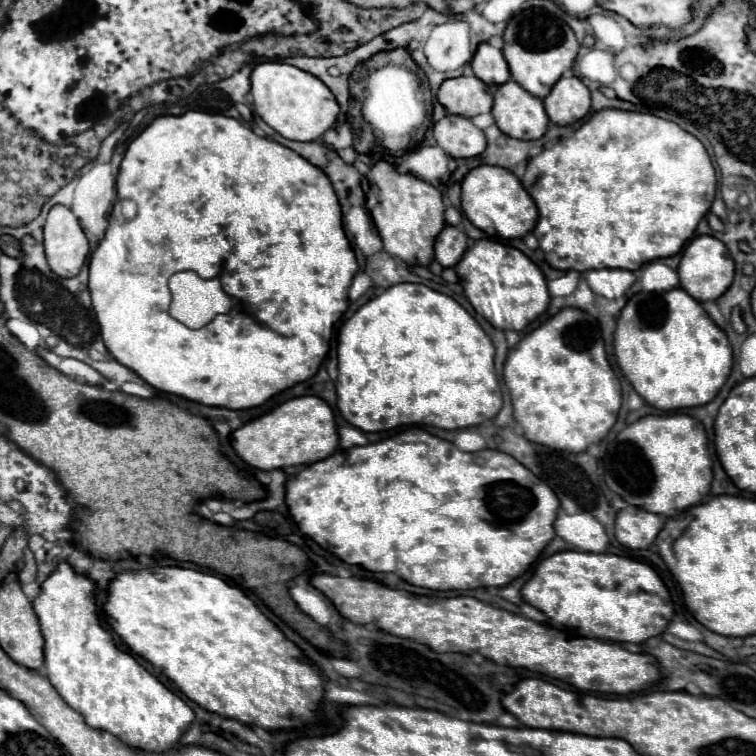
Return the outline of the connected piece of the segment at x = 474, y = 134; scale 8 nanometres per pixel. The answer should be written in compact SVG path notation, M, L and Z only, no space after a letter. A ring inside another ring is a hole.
M446 115L434 125L434 139L454 159L478 157L486 151L484 133L466 117Z

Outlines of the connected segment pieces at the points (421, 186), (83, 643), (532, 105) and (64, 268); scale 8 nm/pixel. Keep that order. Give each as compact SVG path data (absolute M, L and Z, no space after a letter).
M380 161L370 169L368 181L370 195L366 197L366 207L384 241L384 251L406 265L428 265L434 259L436 237L446 227L442 193L410 173L396 173L386 161Z
M60 563L56 571L40 585L40 593L34 601L34 611L40 621L40 631L44 635L44 675L54 685L58 695L78 711L86 725L98 731L108 731L130 747L142 751L166 753L184 735L194 719L192 709L172 691L168 691L154 675L150 675L138 661L116 647L110 631L100 625L94 603L94 583L78 573L68 563Z
M512 79L496 87L492 115L504 135L522 141L540 139L550 123L542 99L530 95Z
M56 205L44 225L44 251L50 269L58 277L76 277L88 255L88 241L74 213Z

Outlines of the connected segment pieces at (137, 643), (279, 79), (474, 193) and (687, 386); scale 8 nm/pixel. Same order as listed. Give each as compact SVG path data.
M184 567L118 573L108 585L104 615L120 641L134 655L152 663L174 681L190 701L206 711L264 729L286 729L316 719L316 707L324 693L320 671L264 617L242 589L228 585L216 575Z
M266 61L254 67L250 79L252 79L250 93L254 99L254 111L264 119L264 123L268 123L282 137L310 143L322 139L322 135L336 125L340 107L332 91L318 77L286 63Z
M476 167L462 181L462 211L472 225L482 229L488 237L512 239L522 237L534 229L538 209L518 181L518 177L502 167Z
M680 287L666 293L638 293L626 303L614 331L614 357L636 393L660 411L710 403L732 369L726 333Z

